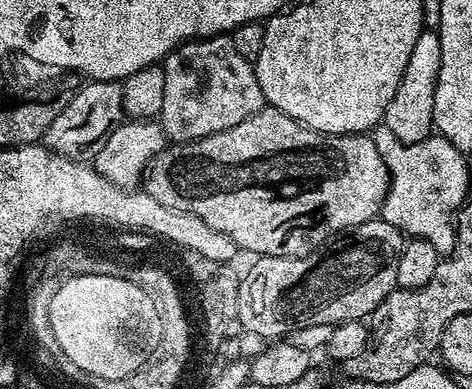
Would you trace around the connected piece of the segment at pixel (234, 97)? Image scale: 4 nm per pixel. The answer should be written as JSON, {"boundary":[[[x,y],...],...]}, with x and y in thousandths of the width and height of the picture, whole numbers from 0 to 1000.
{"boundary":[[[485,87],[447,90],[443,100],[405,100],[400,111],[383,111],[352,144],[341,170],[347,177],[347,270],[339,319],[360,368],[405,368],[449,342],[492,332],[492,321],[508,321],[517,301],[534,301],[534,290],[559,270],[536,159],[500,136],[500,116],[492,116]]]}

